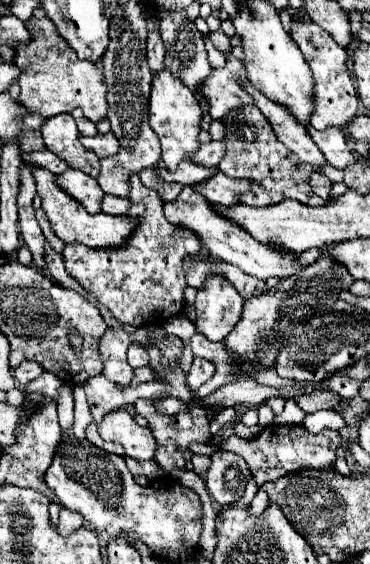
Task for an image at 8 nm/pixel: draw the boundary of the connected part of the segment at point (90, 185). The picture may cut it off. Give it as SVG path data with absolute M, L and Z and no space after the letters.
M68 168L64 174L58 174L60 178L60 186L64 186L64 190L68 190L68 194L72 194L74 198L78 198L78 202L82 202L82 206L90 212L102 212L102 198L104 192L100 190L98 182L74 168Z

